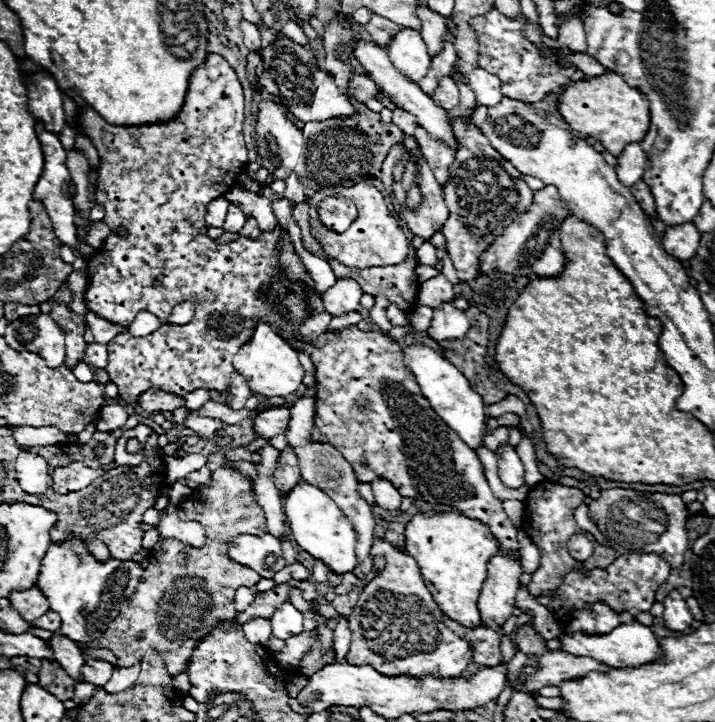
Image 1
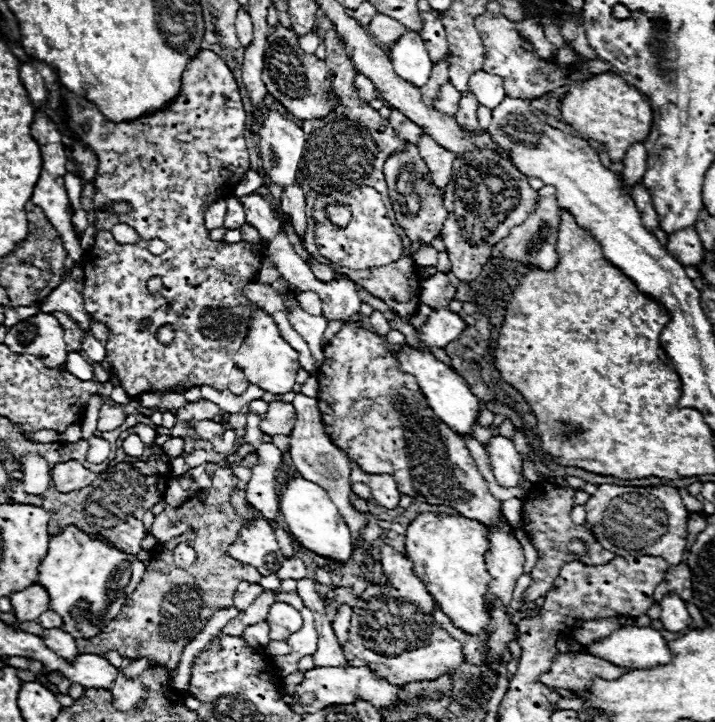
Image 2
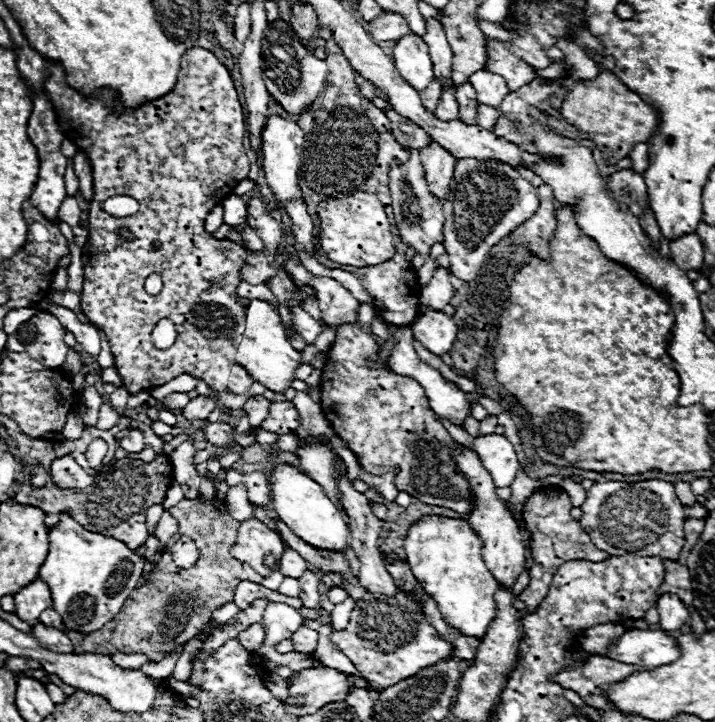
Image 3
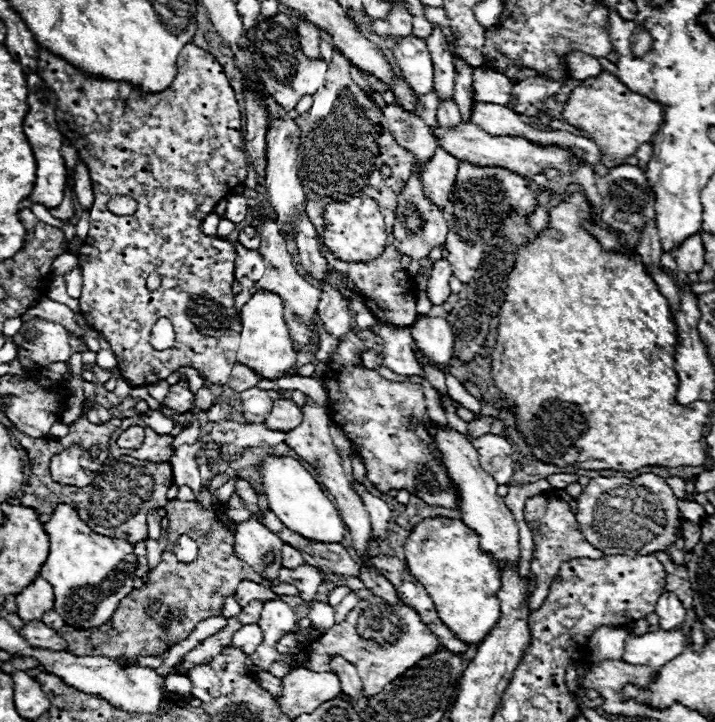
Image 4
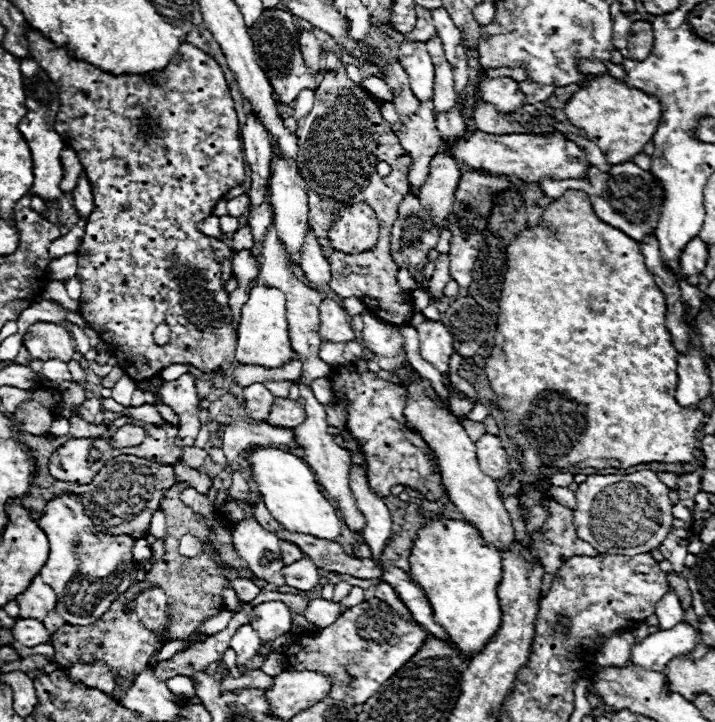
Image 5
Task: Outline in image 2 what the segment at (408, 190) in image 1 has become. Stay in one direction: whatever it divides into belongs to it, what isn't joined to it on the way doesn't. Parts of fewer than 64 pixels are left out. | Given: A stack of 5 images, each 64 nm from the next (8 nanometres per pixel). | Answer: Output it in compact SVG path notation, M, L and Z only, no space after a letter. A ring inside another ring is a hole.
M406 144L406 150L390 156L384 164L384 176L390 190L390 200L398 226L406 232L406 236L412 242L420 242L420 246L428 246L436 236L440 236L448 212L442 202L442 192L434 188L434 184L428 180L428 168L420 158L418 148L414 144Z

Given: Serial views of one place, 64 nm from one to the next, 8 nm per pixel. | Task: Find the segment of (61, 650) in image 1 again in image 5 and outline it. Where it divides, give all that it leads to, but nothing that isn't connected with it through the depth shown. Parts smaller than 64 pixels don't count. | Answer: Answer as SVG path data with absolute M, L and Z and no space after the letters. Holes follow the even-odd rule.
M16 618L14 626L10 628L16 642L22 644L22 646L36 646L36 644L42 644L42 642L50 642L50 634L44 630L42 622L38 620L26 620L26 618Z

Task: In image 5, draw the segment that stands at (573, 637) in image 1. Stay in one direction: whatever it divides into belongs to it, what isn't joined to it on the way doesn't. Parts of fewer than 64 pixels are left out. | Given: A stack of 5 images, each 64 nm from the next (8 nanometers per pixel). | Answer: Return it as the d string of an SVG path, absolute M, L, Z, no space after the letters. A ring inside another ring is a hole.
M680 622L672 630L658 630L632 646L632 662L644 670L664 672L664 666L672 658L696 650L698 634L698 628L688 622Z

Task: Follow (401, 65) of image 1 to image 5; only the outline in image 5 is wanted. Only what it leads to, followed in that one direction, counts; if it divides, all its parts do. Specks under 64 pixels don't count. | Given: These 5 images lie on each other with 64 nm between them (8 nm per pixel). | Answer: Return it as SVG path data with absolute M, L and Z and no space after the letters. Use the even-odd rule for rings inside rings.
M404 40L398 46L396 56L408 74L410 88L416 94L416 98L420 102L432 100L432 96L434 96L434 70L430 68L432 60L430 60L430 54L426 52L426 44Z

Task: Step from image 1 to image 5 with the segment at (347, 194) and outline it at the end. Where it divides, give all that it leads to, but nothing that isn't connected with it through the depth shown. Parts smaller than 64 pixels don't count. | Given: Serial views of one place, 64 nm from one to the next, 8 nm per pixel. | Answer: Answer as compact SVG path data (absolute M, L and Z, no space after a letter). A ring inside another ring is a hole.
M358 204L336 212L328 232L331 246L342 252L362 252L378 240L378 220L370 206Z

